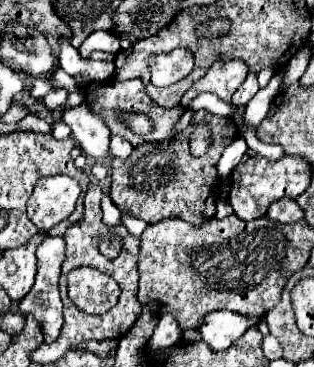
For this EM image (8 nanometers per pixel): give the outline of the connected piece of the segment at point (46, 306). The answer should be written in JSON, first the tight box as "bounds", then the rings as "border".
{"bounds":[20,238,64,344],"border":[[[46,238],[38,248],[36,248],[36,258],[38,258],[38,272],[36,272],[36,282],[32,290],[22,298],[20,302],[20,312],[32,314],[44,334],[44,342],[52,344],[58,340],[60,330],[62,330],[62,300],[58,294],[58,278],[60,278],[60,266],[64,262],[64,240],[62,238]]]}

